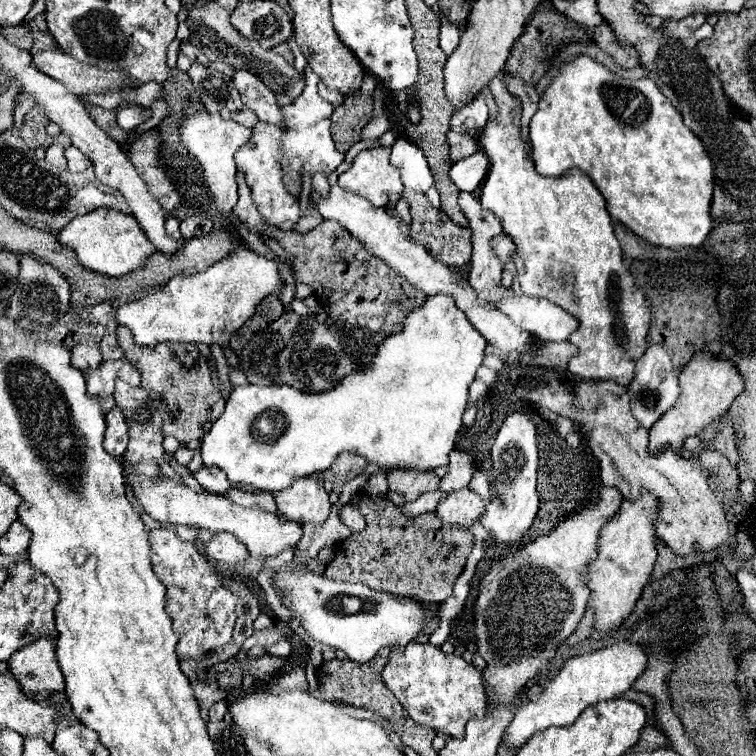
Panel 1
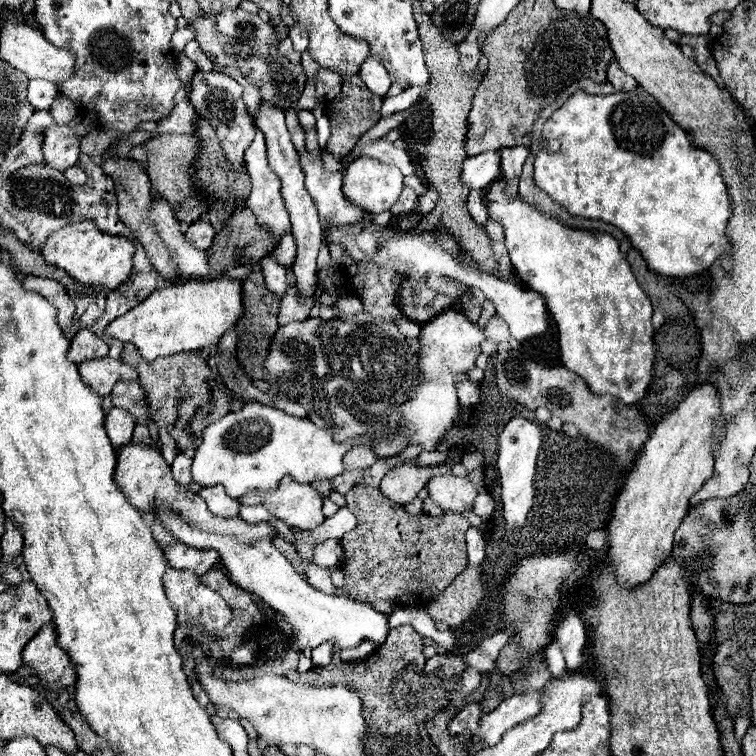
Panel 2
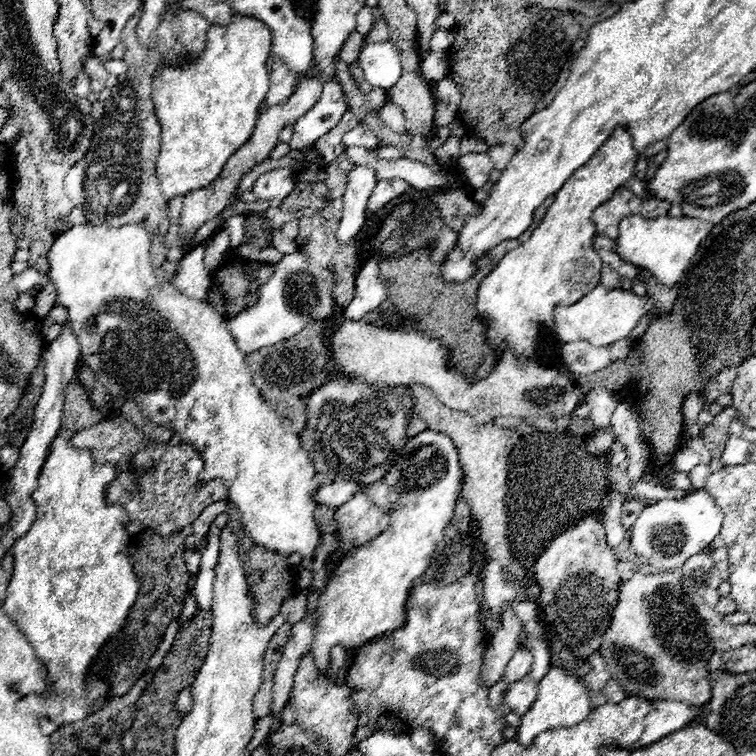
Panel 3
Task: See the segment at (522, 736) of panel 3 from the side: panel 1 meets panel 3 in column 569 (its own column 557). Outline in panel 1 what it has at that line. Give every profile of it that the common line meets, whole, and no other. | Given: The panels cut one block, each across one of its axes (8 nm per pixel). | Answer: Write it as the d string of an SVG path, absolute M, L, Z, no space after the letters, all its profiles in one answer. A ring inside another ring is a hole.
M618 642L610 648L596 650L592 654L574 656L566 660L558 676L540 692L536 700L526 702L526 706L520 706L514 714L514 720L504 730L504 736L500 740L500 746L508 746L514 750L520 750L536 732L542 732L550 726L570 726L576 722L576 718L598 700L612 700L620 696L622 692L630 690L634 680L646 670L646 654L640 644L630 642Z

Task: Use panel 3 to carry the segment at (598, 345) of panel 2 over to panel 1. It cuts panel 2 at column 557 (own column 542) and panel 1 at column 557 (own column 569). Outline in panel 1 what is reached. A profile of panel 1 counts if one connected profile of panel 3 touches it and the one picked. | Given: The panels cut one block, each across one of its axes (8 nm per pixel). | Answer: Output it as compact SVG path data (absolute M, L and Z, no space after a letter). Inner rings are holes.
M492 78L488 88L492 90L498 106L498 118L488 118L488 124L480 136L482 150L490 160L490 172L482 184L480 204L500 218L504 232L516 244L512 262L516 264L522 292L538 298L548 298L578 320L578 330L568 338L568 342L576 346L578 354L572 356L568 370L582 378L614 380L622 386L630 386L634 378L634 366L648 346L646 334L650 328L650 306L644 294L638 294L634 278L622 264L622 250L614 236L612 220L606 212L606 202L594 184L590 184L590 180L586 180L586 176L582 176L582 172L576 168L570 172L570 176L562 176L560 180L538 176L534 162L526 154L524 142L520 140L520 98L512 96L500 78Z

